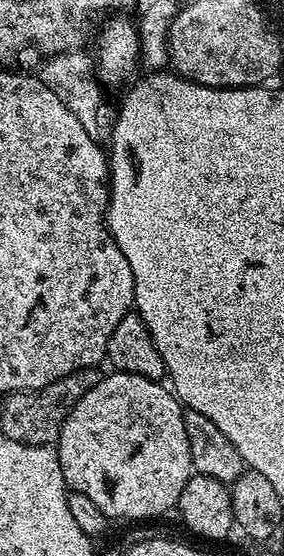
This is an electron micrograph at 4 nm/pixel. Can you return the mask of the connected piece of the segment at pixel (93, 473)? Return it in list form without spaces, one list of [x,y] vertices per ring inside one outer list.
[[[111,371],[109,375],[103,375],[96,382],[96,386],[92,386],[92,390],[88,390],[88,394],[84,394],[84,398],[80,398],[80,402],[76,402],[76,406],[72,406],[72,414],[68,414],[68,418],[60,430],[60,438],[56,445],[58,457],[60,458],[60,470],[66,479],[67,489],[70,492],[85,494],[94,505],[100,506],[100,510],[104,510],[104,514],[111,521],[150,520],[153,516],[164,515],[169,508],[171,511],[177,505],[184,486],[190,481],[194,463],[188,448],[188,430],[185,429],[184,424],[186,412],[178,397],[174,395],[173,391],[165,383],[149,380],[140,374],[128,374],[127,372]]]

